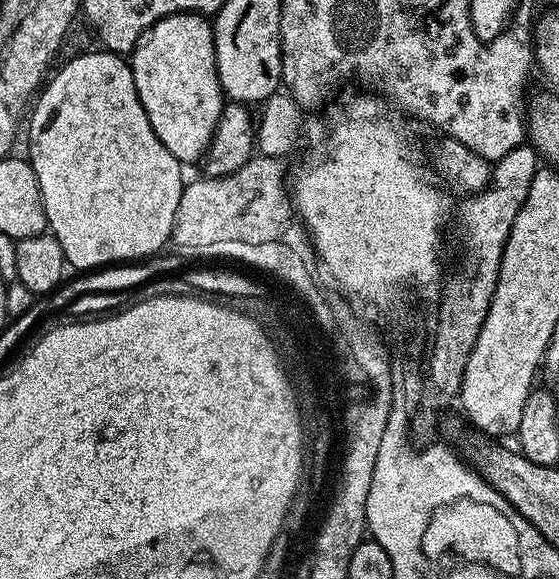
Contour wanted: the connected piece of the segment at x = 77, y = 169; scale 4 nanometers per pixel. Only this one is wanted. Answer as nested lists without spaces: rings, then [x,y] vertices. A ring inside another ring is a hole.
[[[97,51],[74,56],[58,73],[55,71],[45,81],[28,116],[28,159],[40,182],[46,223],[63,248],[65,263],[71,269],[80,268],[76,270],[138,262],[161,253],[165,244],[171,243],[176,206],[180,206],[184,187],[184,165],[156,138],[136,94],[129,63],[119,53]]]

